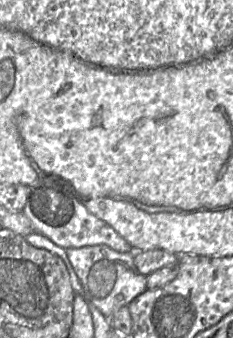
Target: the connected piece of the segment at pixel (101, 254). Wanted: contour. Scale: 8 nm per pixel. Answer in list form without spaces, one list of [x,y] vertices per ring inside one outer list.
[[[94,245],[68,248],[66,254],[86,297],[107,318],[147,289],[146,276],[137,270],[133,253],[121,253],[106,245]]]

